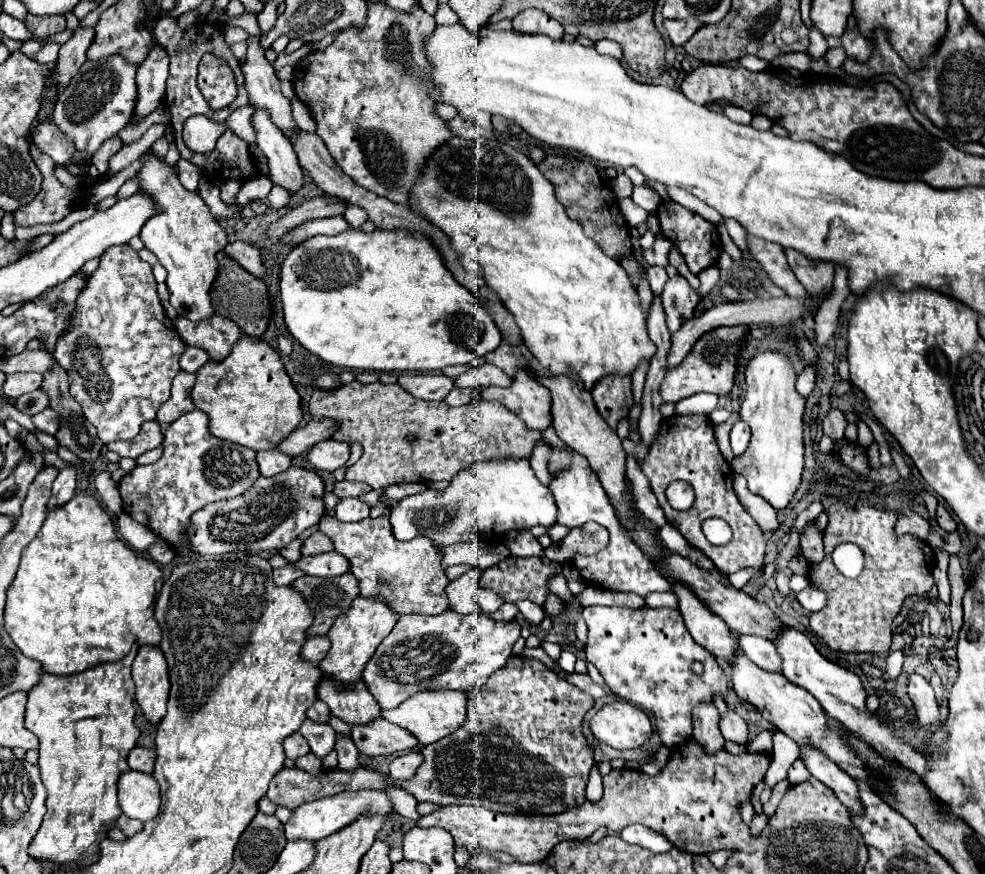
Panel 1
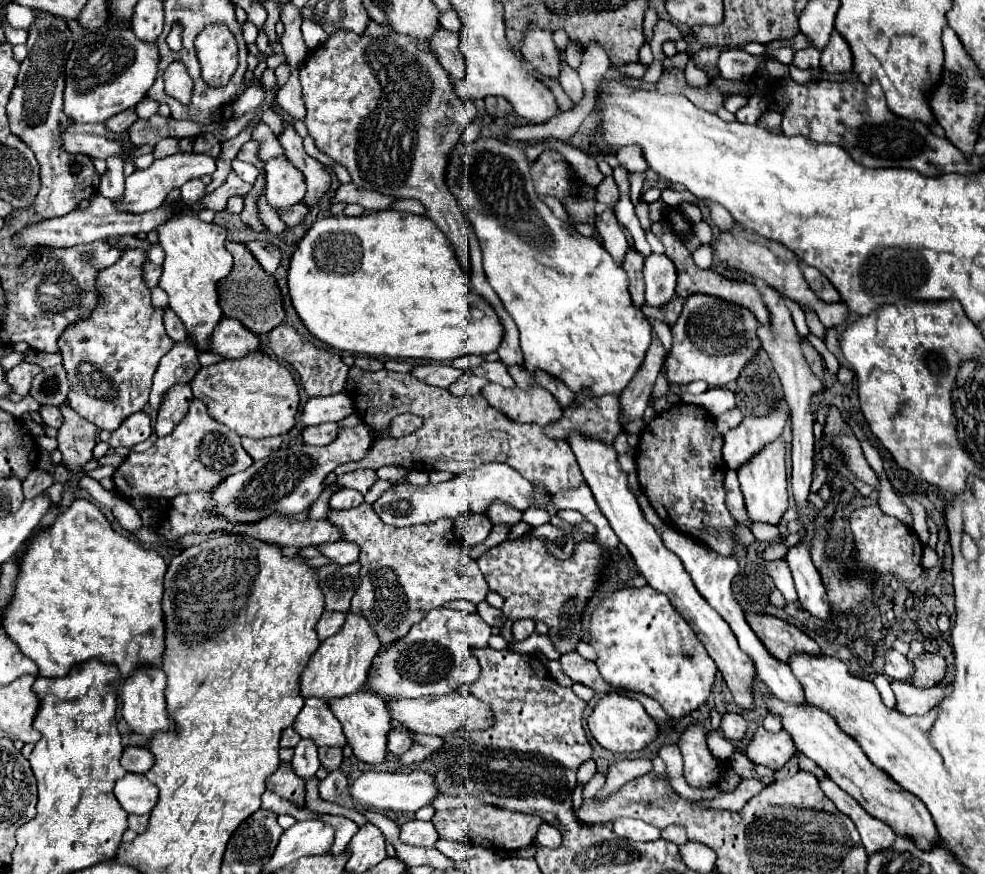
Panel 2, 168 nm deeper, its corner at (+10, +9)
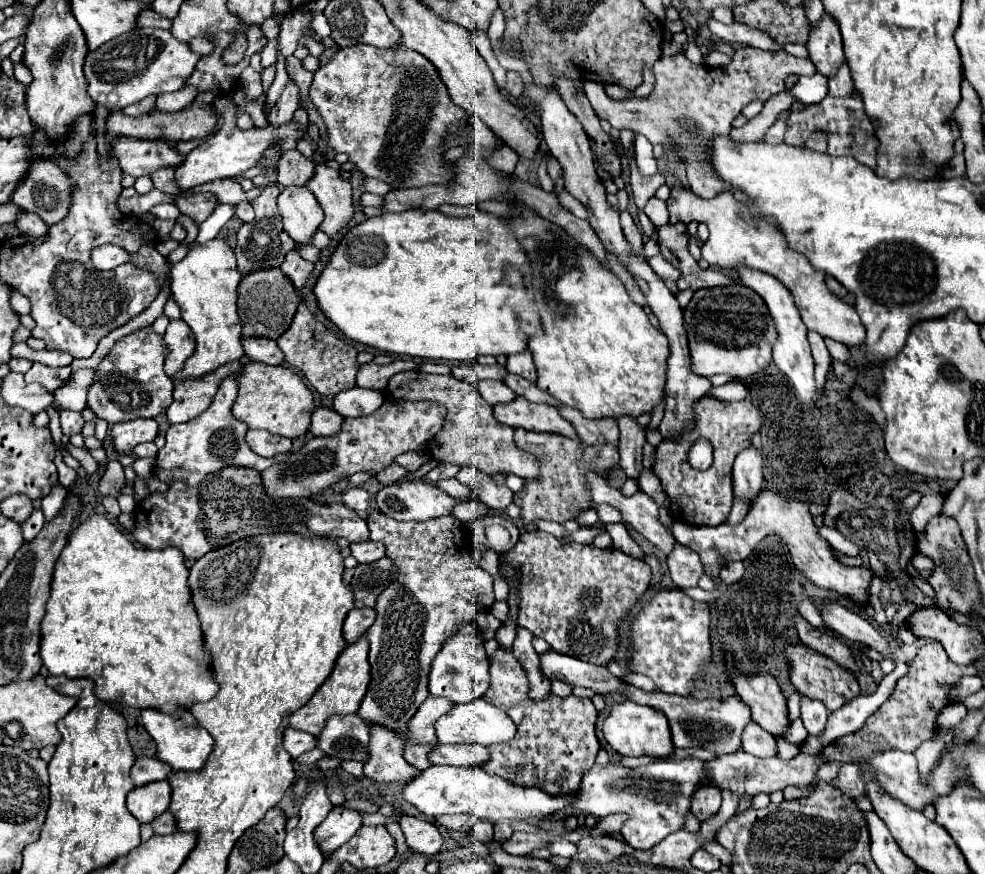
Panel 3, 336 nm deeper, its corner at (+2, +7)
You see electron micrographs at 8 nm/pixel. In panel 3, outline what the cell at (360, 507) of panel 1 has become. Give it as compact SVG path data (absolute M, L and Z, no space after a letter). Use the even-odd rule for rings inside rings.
M351 487L343 495L343 503L357 513L367 513L371 509L371 495L361 487Z

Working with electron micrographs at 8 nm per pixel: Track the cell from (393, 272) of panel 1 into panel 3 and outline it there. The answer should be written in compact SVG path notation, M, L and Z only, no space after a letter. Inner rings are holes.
M407 209L403 213L383 213L353 227L321 273L315 295L323 313L353 341L395 355L475 361L479 355L497 357L525 351L527 333L519 327L525 319L537 325L541 333L533 297L525 297L527 283L521 267L529 267L529 257L509 233L503 217L479 209L471 217L449 217L437 209Z

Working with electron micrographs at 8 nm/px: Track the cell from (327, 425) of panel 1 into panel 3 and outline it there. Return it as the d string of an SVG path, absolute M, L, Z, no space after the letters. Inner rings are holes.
M353 387L335 395L333 409L341 417L361 417L361 415L371 415L383 401L385 395L381 391Z

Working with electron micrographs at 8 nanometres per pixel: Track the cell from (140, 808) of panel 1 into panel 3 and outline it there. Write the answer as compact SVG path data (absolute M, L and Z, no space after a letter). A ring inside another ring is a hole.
M167 781L137 787L127 797L127 809L139 823L151 823L167 811L171 801L171 787Z

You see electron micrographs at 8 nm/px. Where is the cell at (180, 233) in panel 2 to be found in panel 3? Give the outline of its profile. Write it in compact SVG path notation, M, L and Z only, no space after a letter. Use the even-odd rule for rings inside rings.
M211 239L205 245L193 247L187 257L173 265L171 291L173 299L181 309L181 319L191 327L195 335L195 353L185 361L183 369L173 375L173 381L201 379L213 373L217 367L237 361L243 357L241 345L241 317L237 311L237 285L241 275L237 273L233 249L219 241Z

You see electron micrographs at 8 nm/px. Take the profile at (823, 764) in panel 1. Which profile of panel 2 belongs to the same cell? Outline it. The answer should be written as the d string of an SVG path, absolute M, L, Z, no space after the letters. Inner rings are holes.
M827 775L819 779L819 785L821 785L823 793L837 805L837 809L851 817L851 821L855 823L855 827L857 827L857 831L861 835L861 841L863 841L869 855L873 851L881 851L885 847L891 847L891 843L895 839L895 833L887 823L881 823L877 817L869 815L851 795L847 795Z

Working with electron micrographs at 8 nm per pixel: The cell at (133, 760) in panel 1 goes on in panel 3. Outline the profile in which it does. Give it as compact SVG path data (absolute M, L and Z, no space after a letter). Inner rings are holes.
M139 757L131 769L131 781L135 787L139 787L153 781L163 781L169 777L169 773L169 765L165 765L157 757Z

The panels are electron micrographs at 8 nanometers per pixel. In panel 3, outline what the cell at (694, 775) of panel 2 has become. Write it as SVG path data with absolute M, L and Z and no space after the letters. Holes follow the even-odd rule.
M703 785L693 795L691 813L697 817L697 821L707 821L715 813L719 813L719 807L721 807L721 791L715 789L715 785Z

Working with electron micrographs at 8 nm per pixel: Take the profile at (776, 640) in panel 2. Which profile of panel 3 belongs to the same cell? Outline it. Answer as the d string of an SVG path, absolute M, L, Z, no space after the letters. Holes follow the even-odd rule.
M787 645L785 655L791 663L791 681L793 681L795 689L801 695L807 695L809 699L821 701L827 707L827 711L837 711L845 703L849 703L851 699L861 695L857 679L849 671L841 669L833 659L809 649L807 645Z

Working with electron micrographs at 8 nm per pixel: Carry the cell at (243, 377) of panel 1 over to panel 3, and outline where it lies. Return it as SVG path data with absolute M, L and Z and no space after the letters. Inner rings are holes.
M249 363L241 367L239 395L237 403L233 405L233 415L247 423L249 429L265 429L273 435L295 439L309 431L313 409L313 393L291 369L283 365L271 367L265 363Z

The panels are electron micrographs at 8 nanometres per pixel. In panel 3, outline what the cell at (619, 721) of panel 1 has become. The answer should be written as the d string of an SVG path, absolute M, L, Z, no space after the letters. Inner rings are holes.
M623 701L619 705L613 705L611 713L605 719L603 733L605 733L607 743L619 755L629 755L629 757L641 757L641 755L671 757L675 753L675 747L671 743L671 731L669 731L667 717L661 711L653 709L653 707L637 705L633 701Z

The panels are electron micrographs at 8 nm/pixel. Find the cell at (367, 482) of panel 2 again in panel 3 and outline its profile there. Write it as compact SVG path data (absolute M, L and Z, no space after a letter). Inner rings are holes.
M393 463L393 465L389 465L387 469L383 469L383 471L377 475L377 481L379 481L381 485L389 485L389 483L401 481L405 475L407 475L407 469L403 469L401 465Z

